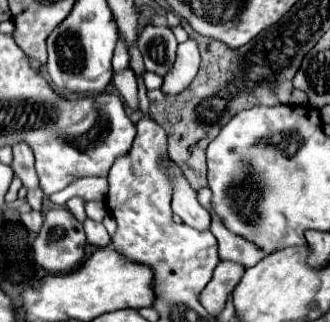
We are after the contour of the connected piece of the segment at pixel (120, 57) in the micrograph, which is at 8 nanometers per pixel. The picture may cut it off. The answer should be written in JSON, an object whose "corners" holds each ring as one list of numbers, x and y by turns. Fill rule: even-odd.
{"corners":[[122,38,118,40,118,48,116,48,116,52,114,52,112,64,114,64,114,72,120,72,120,70,126,70,126,68,128,68,128,50,124,48]]}

